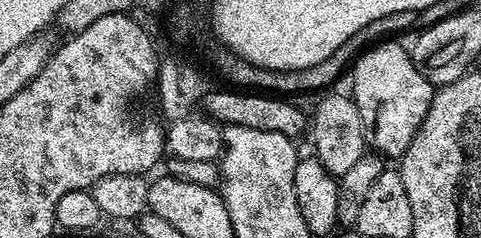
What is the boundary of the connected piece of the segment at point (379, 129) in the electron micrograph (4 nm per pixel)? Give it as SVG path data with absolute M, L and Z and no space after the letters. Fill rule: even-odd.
M384 41L379 45L369 46L355 60L350 71L350 96L356 102L358 113L364 122L367 142L384 157L399 157L406 153L412 138L424 123L434 94L433 85L420 72L411 54L405 49L403 51L396 43L399 42Z

